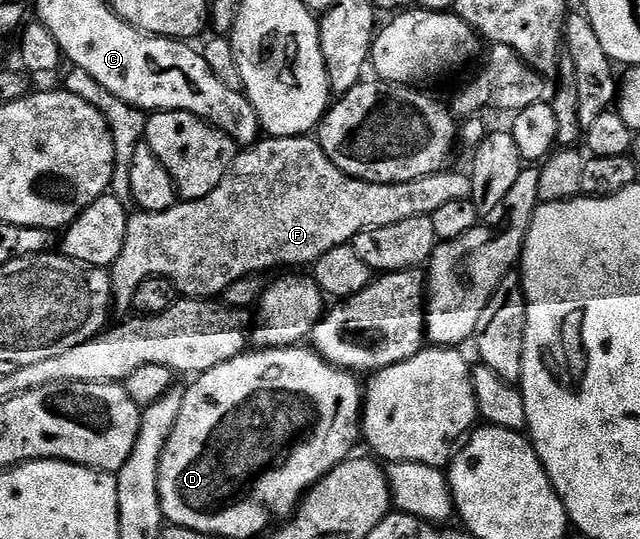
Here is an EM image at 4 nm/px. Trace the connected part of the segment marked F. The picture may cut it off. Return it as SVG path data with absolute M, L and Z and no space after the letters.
M311 135L273 136L271 138L261 139L259 142L245 147L237 155L236 161L233 162L228 173L224 175L222 182L218 182L218 186L213 192L206 194L206 198L177 202L175 206L165 212L142 212L136 210L129 215L128 225L126 226L126 240L122 242L122 252L118 254L118 258L113 262L110 269L112 278L112 302L115 311L125 311L124 313L127 313L132 306L134 290L138 290L138 286L142 286L142 282L146 282L146 278L150 278L151 276L166 278L176 287L177 293L181 297L216 298L224 293L226 286L230 286L230 282L238 282L243 276L264 274L267 268L280 268L283 264L308 264L308 266L312 266L315 265L318 258L322 258L322 254L326 254L343 244L351 244L352 239L359 232L364 232L368 228L394 226L394 222L403 222L406 218L418 218L419 216L431 217L434 214L434 210L439 210L443 204L454 202L457 198L471 200L471 175L464 173L463 176L460 172L452 171L435 172L429 176L423 176L417 180L402 182L401 184L371 184L365 180L348 176L342 170L338 170L338 166L334 166L334 162L330 162L330 158L322 150L319 139L313 138Z

